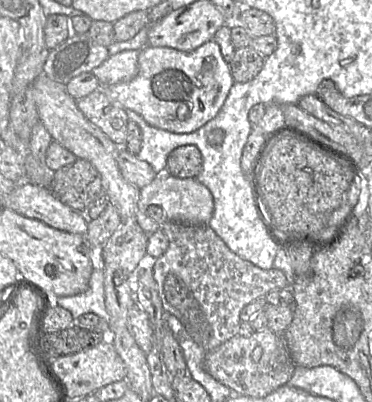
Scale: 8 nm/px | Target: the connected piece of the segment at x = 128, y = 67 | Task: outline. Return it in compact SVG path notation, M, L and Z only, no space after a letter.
M125 50L109 56L92 70L101 86L131 81L138 73L139 50Z

